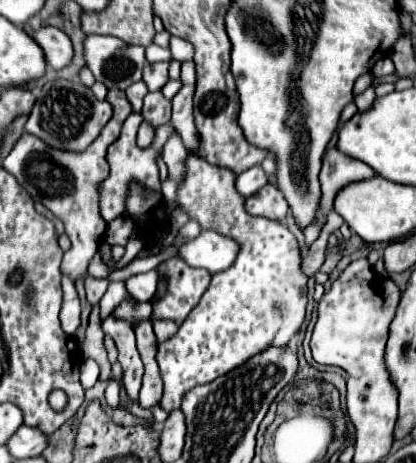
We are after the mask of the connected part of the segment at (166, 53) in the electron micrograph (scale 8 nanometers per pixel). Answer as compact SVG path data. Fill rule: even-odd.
M155 43L149 45L145 51L147 51L147 61L149 63L171 61L171 51L169 49L163 49L163 47L155 45Z

